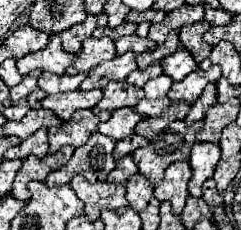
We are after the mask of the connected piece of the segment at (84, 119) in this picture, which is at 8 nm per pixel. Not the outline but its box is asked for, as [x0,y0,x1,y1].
[48,110,102,152]

